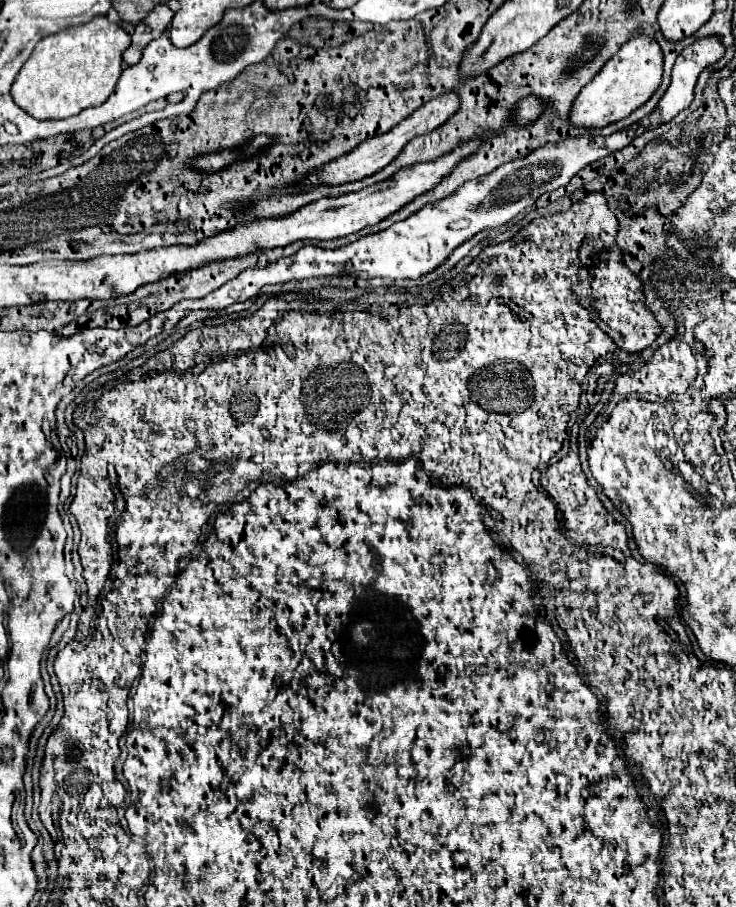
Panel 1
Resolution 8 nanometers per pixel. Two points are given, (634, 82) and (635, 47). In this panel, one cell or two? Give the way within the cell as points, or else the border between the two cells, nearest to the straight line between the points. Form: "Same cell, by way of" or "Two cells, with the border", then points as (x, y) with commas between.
Same cell, by way of (640, 64)

